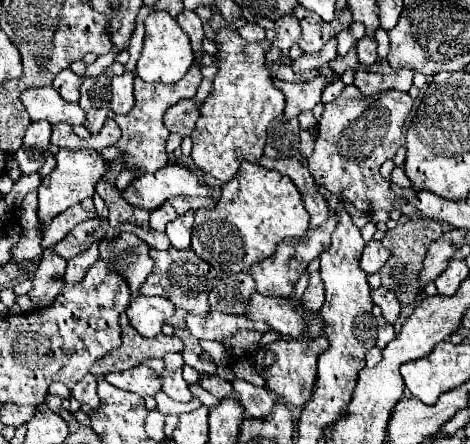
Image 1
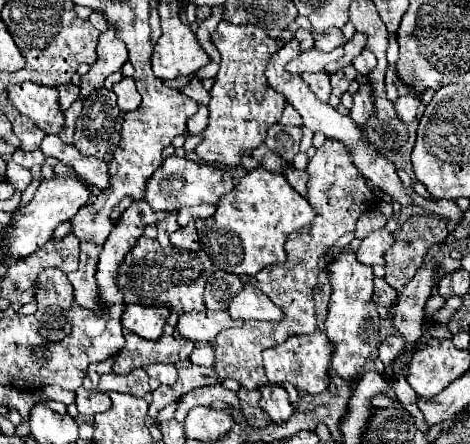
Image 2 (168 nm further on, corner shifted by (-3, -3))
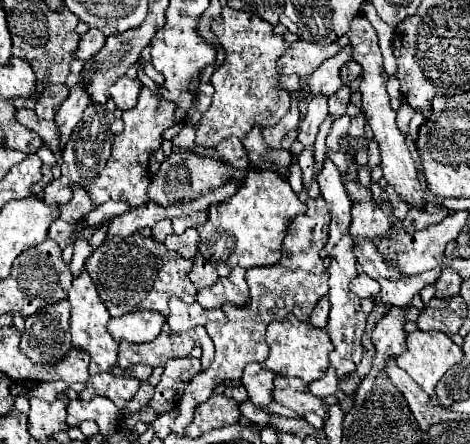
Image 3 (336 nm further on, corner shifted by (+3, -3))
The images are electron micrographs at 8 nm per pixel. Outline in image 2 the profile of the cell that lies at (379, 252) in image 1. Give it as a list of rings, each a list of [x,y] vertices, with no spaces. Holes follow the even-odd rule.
[[[385,229],[375,231],[363,239],[361,247],[357,249],[357,259],[369,267],[385,265],[385,251],[391,247],[391,243],[393,237]]]

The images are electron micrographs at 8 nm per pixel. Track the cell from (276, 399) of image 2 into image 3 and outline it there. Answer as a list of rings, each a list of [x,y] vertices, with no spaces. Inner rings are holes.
[[[249,363],[243,371],[243,385],[255,405],[269,405],[273,391],[273,371],[263,369],[259,363]]]

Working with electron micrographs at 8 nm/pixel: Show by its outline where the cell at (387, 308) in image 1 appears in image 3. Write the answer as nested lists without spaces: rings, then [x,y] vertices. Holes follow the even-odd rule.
[[[365,273],[357,275],[351,283],[349,283],[349,289],[359,297],[359,299],[365,299],[365,297],[373,297],[379,293],[379,283],[371,277],[367,277]]]

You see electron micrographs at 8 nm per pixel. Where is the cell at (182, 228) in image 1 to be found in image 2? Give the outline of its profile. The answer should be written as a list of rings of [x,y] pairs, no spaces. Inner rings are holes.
[[[189,223],[187,227],[181,227],[179,231],[175,231],[171,235],[171,243],[175,247],[181,247],[181,249],[197,251],[199,249],[199,237],[197,237],[197,231],[195,231],[195,223]]]

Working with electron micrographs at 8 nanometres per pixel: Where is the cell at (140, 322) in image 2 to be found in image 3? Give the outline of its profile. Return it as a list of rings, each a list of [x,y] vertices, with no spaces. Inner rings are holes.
[[[135,311],[127,313],[123,317],[111,319],[107,329],[117,343],[129,341],[129,343],[145,343],[153,341],[165,323],[165,317],[157,311]]]

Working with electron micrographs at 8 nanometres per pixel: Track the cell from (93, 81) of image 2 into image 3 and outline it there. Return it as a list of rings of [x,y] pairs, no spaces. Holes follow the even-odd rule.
[[[79,79],[79,83],[71,89],[69,97],[65,99],[65,103],[61,103],[61,107],[57,109],[57,115],[53,117],[53,121],[59,129],[59,147],[61,149],[67,145],[71,131],[79,123],[87,105],[89,105],[89,97],[85,97],[85,81]]]

